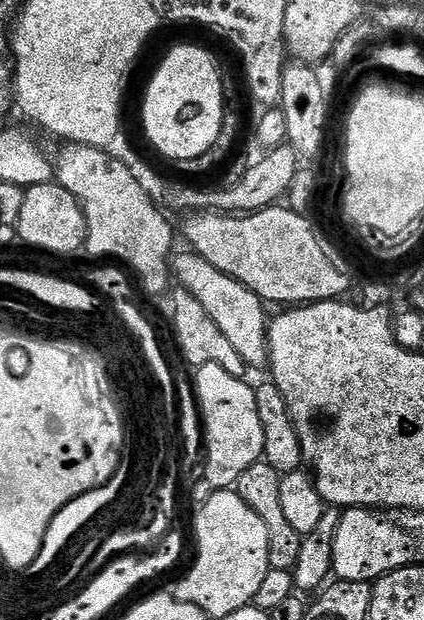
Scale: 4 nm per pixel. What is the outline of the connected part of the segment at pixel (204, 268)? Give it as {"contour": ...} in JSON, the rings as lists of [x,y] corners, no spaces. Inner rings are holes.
{"contour":[[[185,251],[173,258],[172,261],[172,277],[181,288],[187,289],[196,299],[200,299],[200,307],[204,307],[204,311],[208,311],[208,315],[212,319],[212,323],[216,323],[216,327],[220,327],[220,331],[224,331],[228,343],[232,343],[232,348],[240,355],[240,359],[244,359],[244,363],[248,367],[254,365],[265,366],[270,360],[270,344],[268,343],[268,316],[266,317],[267,306],[261,297],[257,297],[255,293],[248,287],[244,287],[244,283],[240,283],[233,275],[224,275],[224,271],[220,271],[220,267],[212,267],[212,263],[208,263],[208,259],[204,259],[199,253],[193,251]]]}

